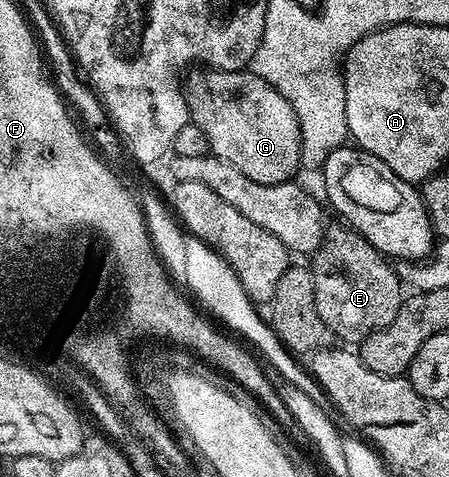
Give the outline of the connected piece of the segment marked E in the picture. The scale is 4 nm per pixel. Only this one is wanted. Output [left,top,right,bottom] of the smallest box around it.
[310,228,402,342]

